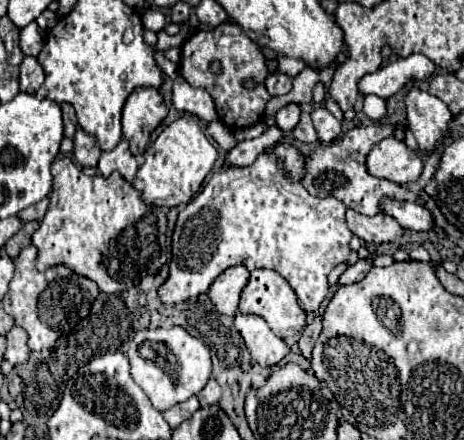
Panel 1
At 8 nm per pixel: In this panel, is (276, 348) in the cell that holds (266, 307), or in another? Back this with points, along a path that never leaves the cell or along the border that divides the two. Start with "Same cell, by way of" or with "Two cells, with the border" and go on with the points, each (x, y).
Two cells, with the border (237, 313), (261, 316), (266, 320), (276, 336), (285, 339)

